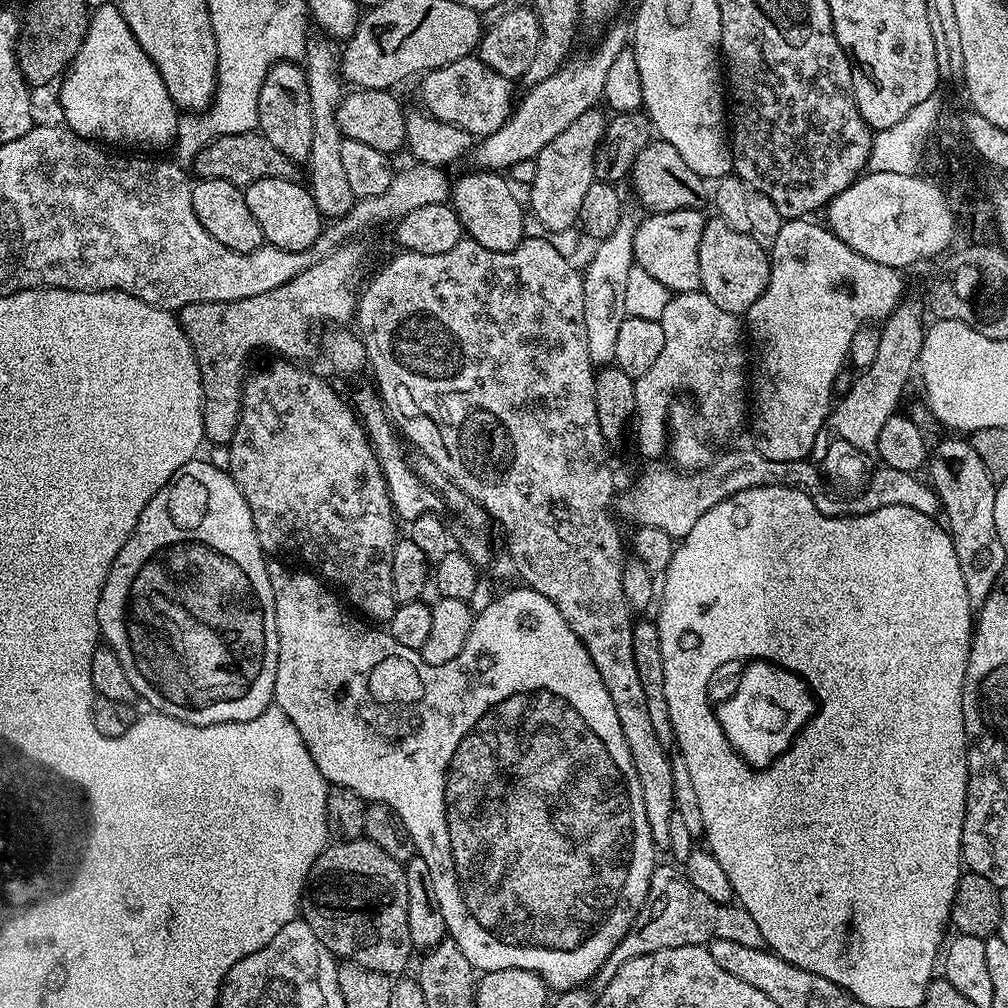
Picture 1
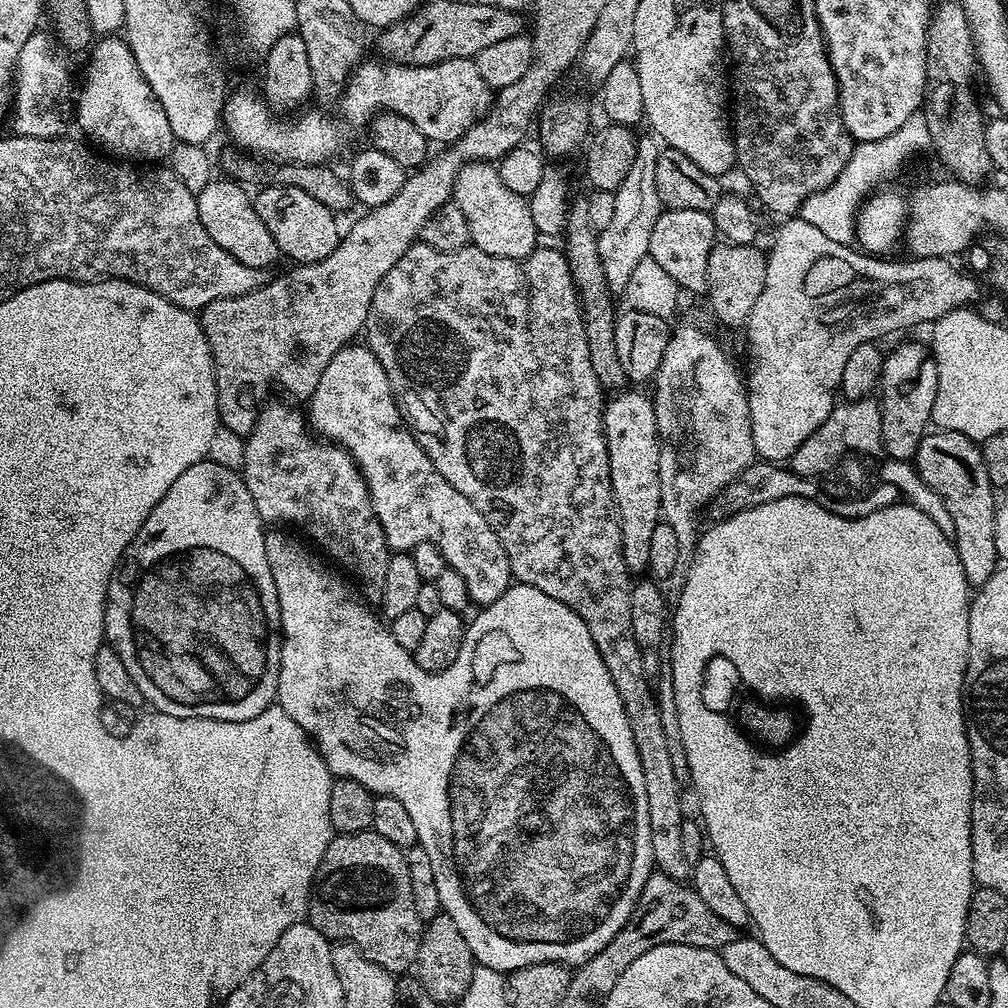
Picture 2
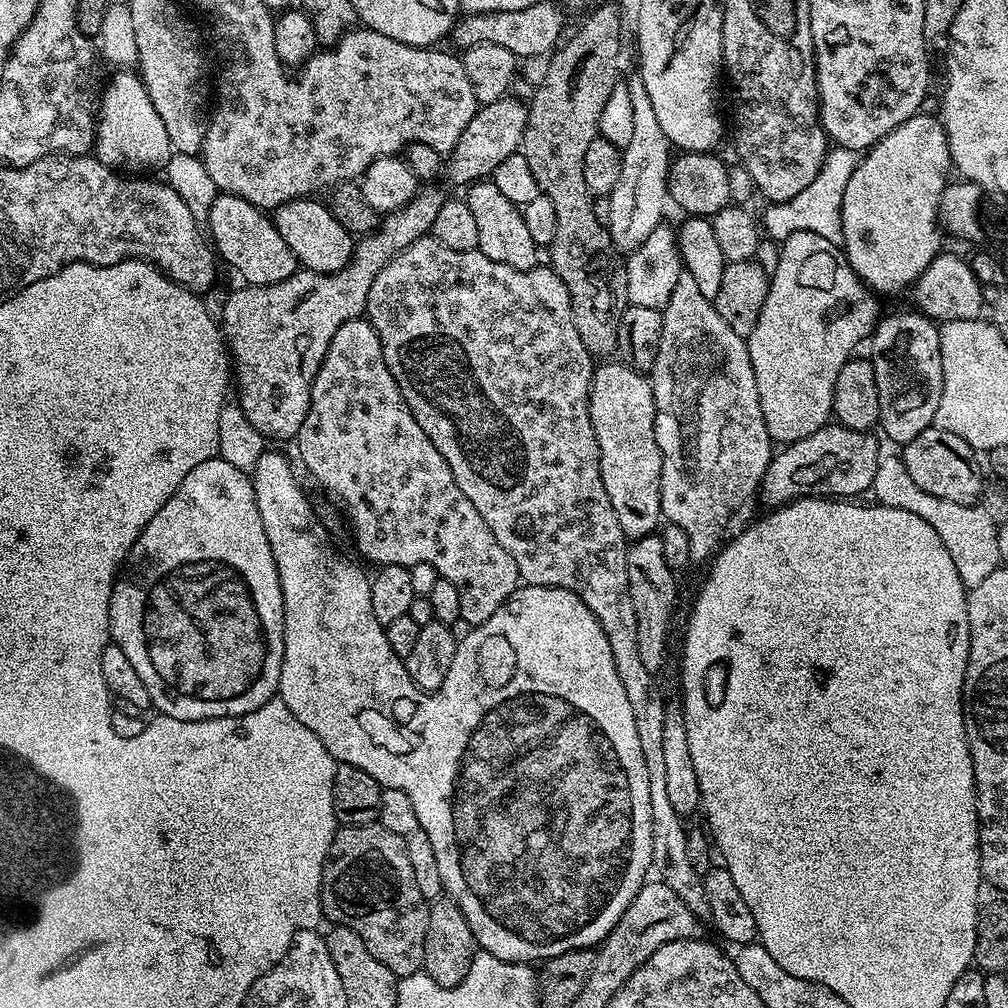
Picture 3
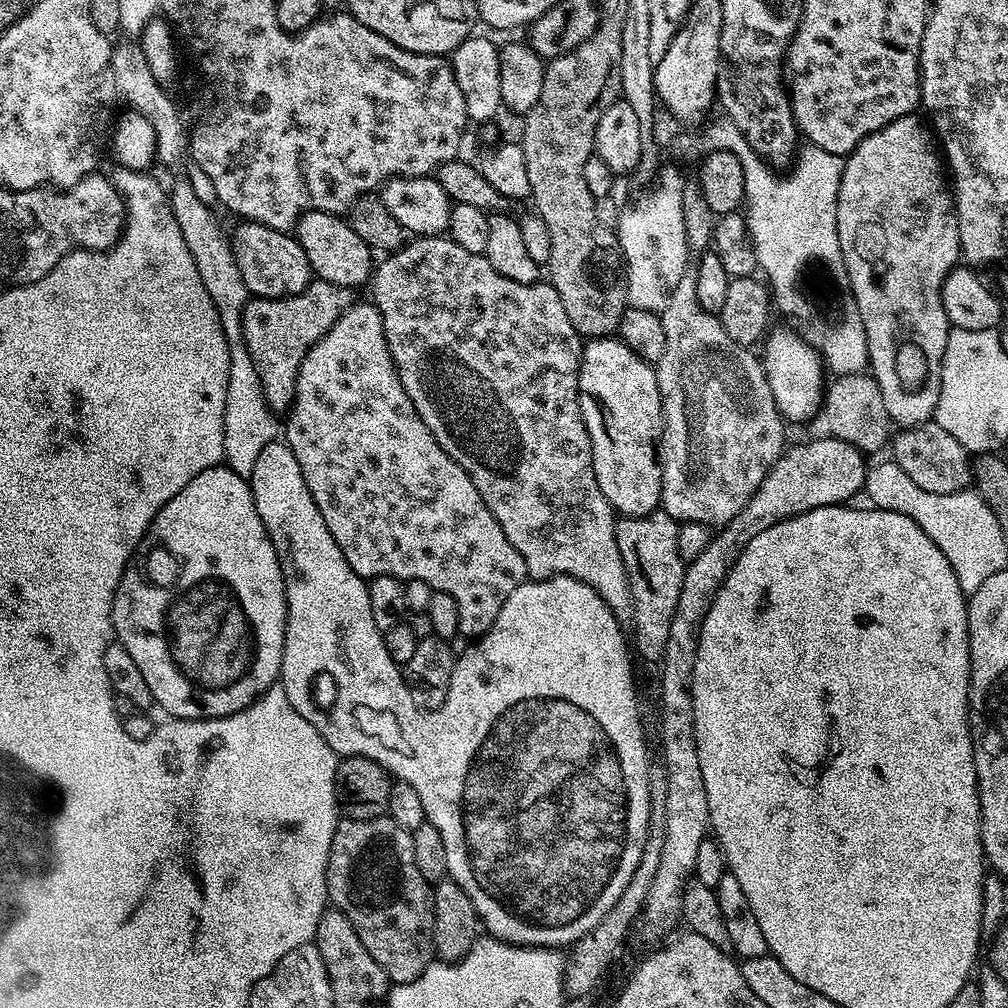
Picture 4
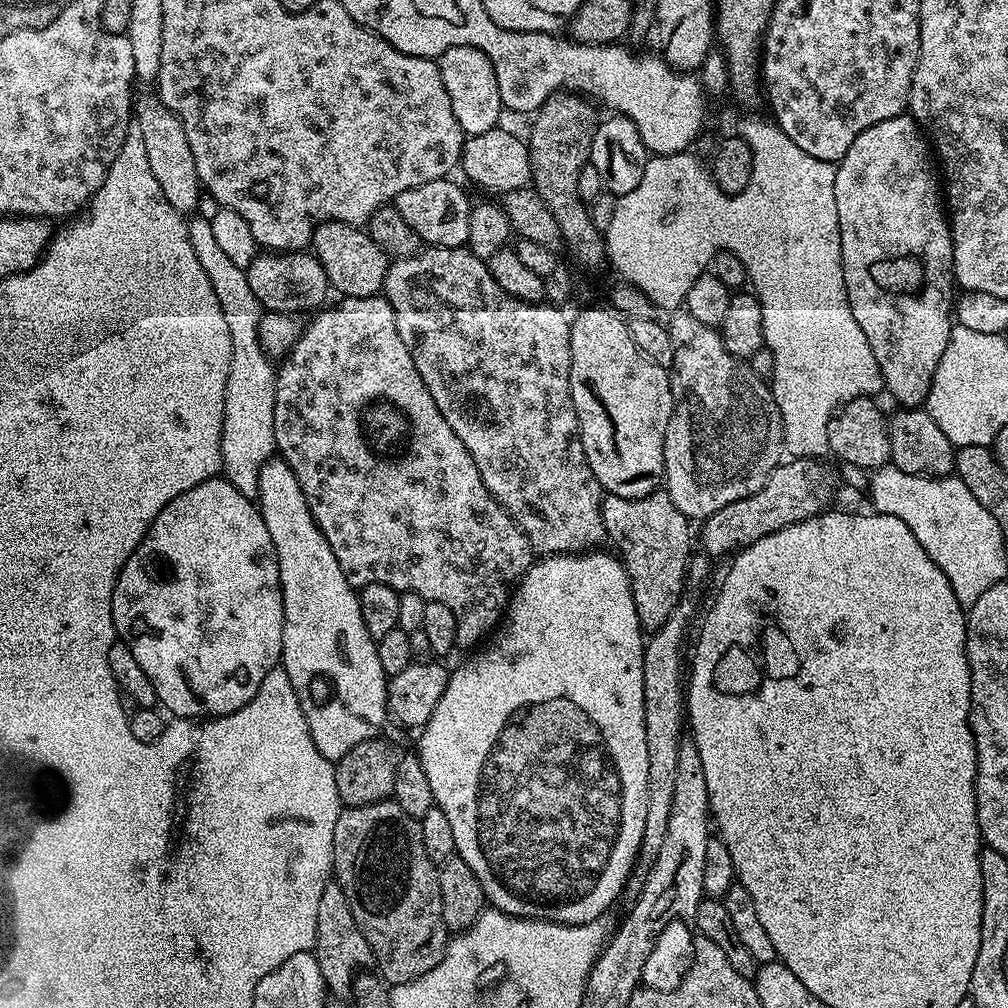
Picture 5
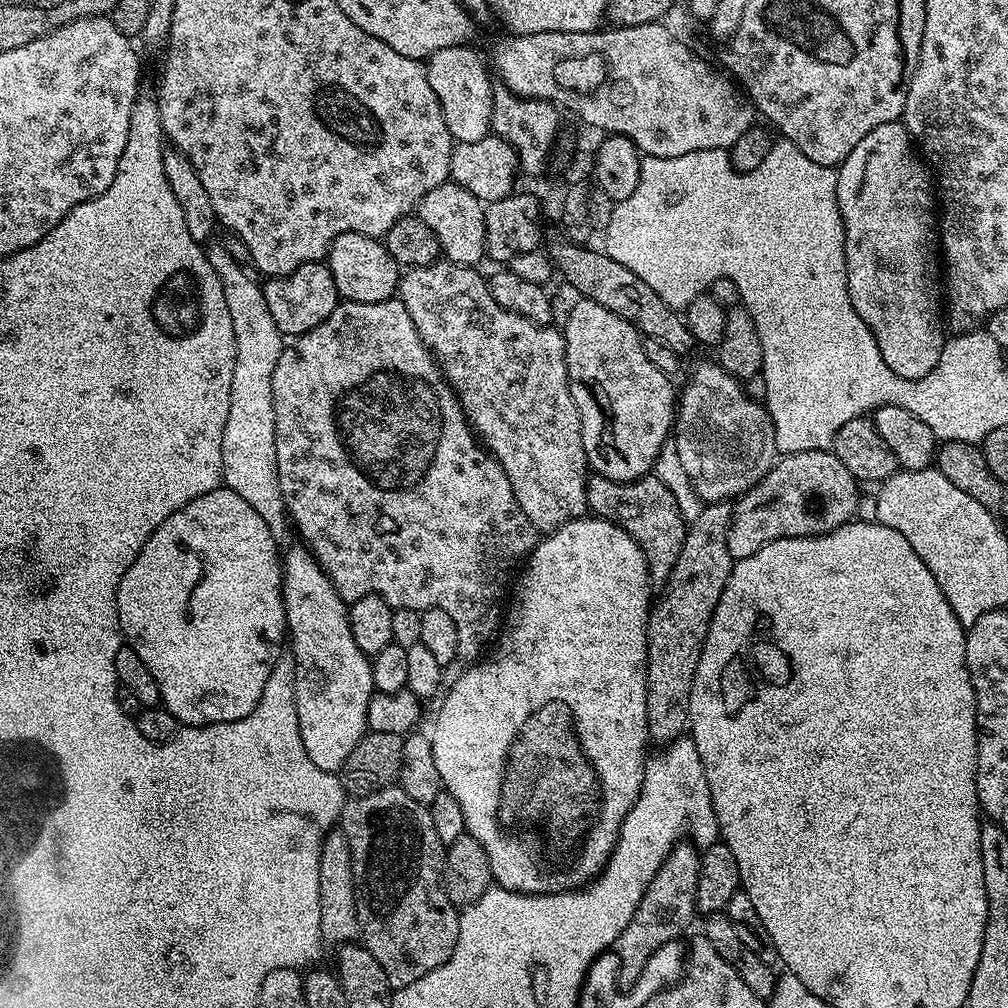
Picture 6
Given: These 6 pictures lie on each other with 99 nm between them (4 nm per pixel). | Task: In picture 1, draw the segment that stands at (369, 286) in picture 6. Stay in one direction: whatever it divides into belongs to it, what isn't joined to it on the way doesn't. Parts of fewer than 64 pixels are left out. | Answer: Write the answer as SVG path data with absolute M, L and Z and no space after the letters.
M262 178L243 189L246 206L250 206L250 214L262 226L265 241L271 247L301 252L311 246L318 238L322 227L322 217L314 202L312 193L303 183L282 178Z

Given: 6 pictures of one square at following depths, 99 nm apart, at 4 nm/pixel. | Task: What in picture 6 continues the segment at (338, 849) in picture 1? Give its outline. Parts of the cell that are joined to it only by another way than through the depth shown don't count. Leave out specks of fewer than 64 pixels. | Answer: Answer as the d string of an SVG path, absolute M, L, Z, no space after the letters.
M399 786L383 788L374 794L345 799L340 805L338 828L350 846L362 943L378 958L382 970L386 970L386 982L390 982L393 990L405 988L410 982L418 982L418 978L430 974L430 970L438 970L438 966L450 958L458 942L460 912L446 894L446 846L434 831L434 818L430 818L428 805L414 802Z

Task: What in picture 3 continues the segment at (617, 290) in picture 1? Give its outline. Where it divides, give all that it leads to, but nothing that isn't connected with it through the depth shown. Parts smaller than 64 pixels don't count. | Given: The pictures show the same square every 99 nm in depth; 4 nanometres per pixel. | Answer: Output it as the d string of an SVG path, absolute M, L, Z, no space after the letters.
M632 74L632 77L627 77L626 83L630 90L630 106L634 109L634 131L630 133L630 146L626 146L622 150L624 157L622 158L622 174L618 178L618 186L614 186L612 193L607 196L610 202L610 222L606 227L613 246L621 253L630 254L638 246L642 246L642 242L646 242L646 238L650 238L650 234L654 234L656 228L665 223L664 207L669 207L670 204L668 166L674 148L669 144L666 134L662 131L662 125L658 123L658 118L654 114L654 105L650 102L650 94L646 94L646 86L642 82L642 78L639 74Z

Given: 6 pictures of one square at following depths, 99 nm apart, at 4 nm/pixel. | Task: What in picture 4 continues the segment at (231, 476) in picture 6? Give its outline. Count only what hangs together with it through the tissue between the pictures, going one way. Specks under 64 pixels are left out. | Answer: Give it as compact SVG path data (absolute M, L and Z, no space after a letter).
M188 180L178 181L168 192L168 205L172 207L174 222L178 222L178 230L182 230L182 242L186 242L190 258L194 258L194 266L198 266L198 275L206 285L206 294L210 294L214 302L214 310L218 310L218 318L226 334L230 350L230 378L226 386L224 460L227 467L234 469L239 476L248 478L252 475L254 461L262 451L262 446L278 436L277 413L271 412L262 394L262 382L258 378L258 370L254 370L254 358L250 358L246 350L246 338L242 330L242 314L248 305L250 293L246 282L242 282L242 270L238 270L229 237L226 232L224 236L219 218L196 193L195 186Z

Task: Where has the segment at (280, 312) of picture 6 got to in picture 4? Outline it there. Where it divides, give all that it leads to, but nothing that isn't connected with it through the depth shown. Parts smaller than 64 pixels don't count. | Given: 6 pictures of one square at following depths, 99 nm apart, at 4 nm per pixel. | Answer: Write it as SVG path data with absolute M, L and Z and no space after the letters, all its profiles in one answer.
M249 220L237 223L236 233L231 233L232 253L242 270L242 282L246 282L253 297L282 298L293 296L312 283L314 273L306 258L306 250L296 241L295 235L279 232L270 226L262 226Z

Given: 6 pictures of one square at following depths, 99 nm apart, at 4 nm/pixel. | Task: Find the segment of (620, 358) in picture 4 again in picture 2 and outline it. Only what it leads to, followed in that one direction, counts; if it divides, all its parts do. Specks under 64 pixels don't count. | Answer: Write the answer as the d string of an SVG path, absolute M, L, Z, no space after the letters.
M620 390L616 396L604 405L604 433L610 458L610 482L612 497L616 503L616 521L620 524L622 534L622 558L626 562L629 573L644 574L649 571L650 542L654 538L654 530L662 522L660 515L660 435L656 429L656 405L653 397L644 390Z

